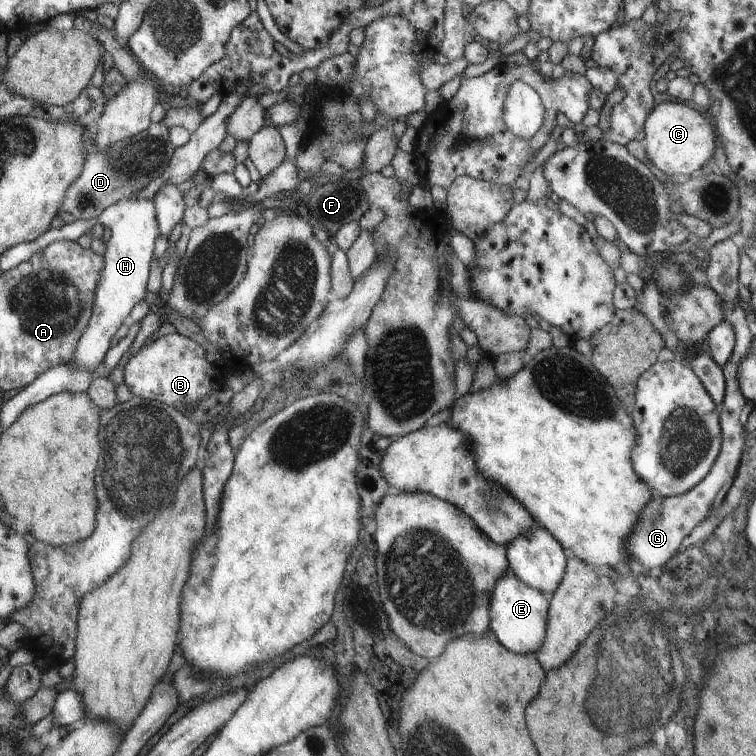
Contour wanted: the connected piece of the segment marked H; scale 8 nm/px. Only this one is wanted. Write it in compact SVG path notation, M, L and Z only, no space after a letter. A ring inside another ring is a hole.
M121 199L104 208L96 218L109 228L110 238L105 242L102 254L104 267L93 299L92 316L76 347L76 354L70 360L83 370L93 370L101 364L105 352L114 343L117 328L128 320L131 308L144 298L147 272L152 266L153 244L160 234L153 200Z

